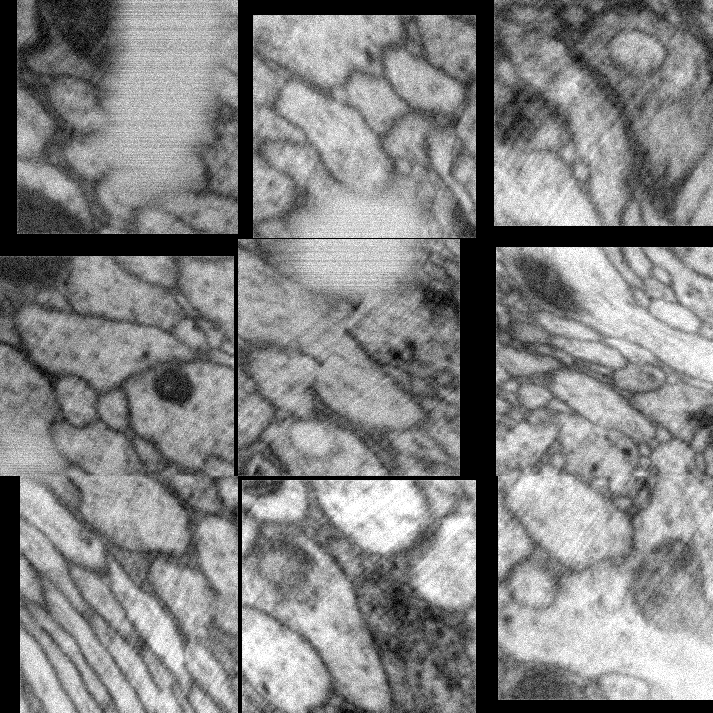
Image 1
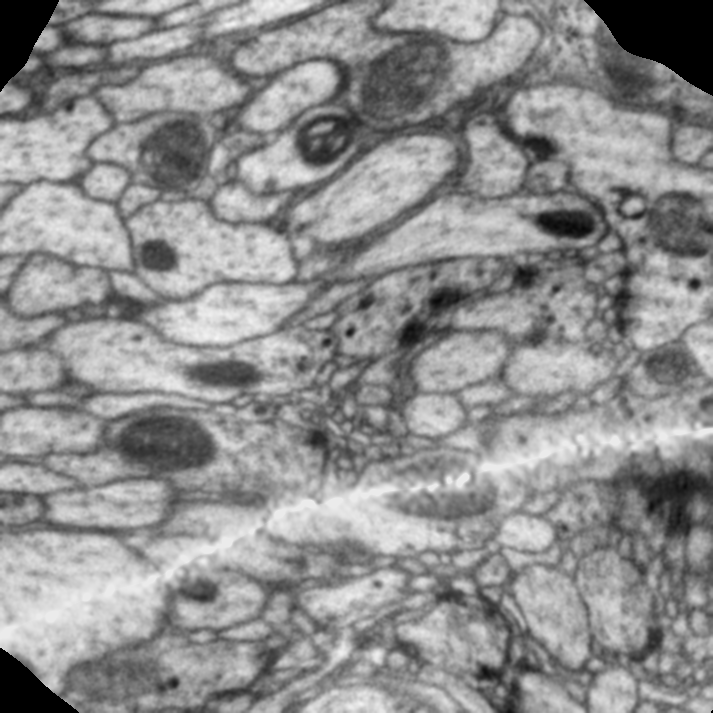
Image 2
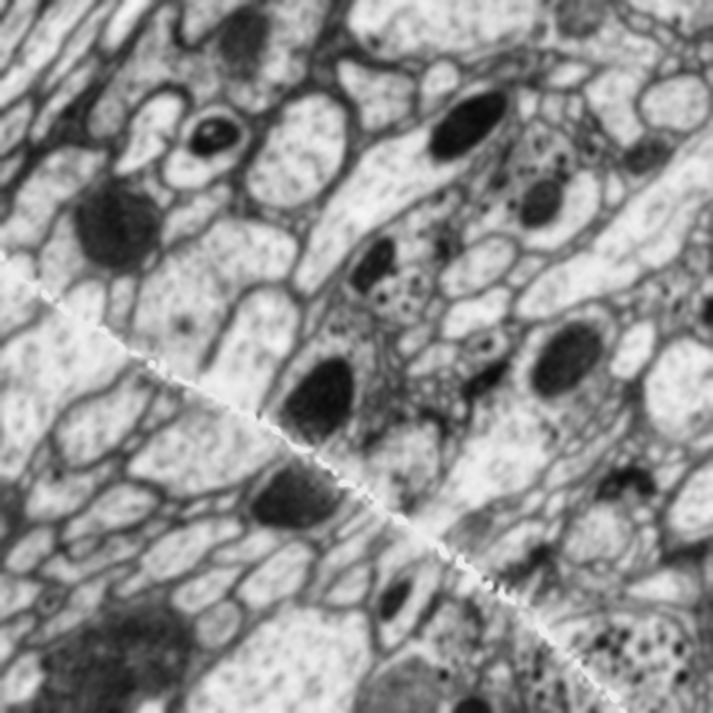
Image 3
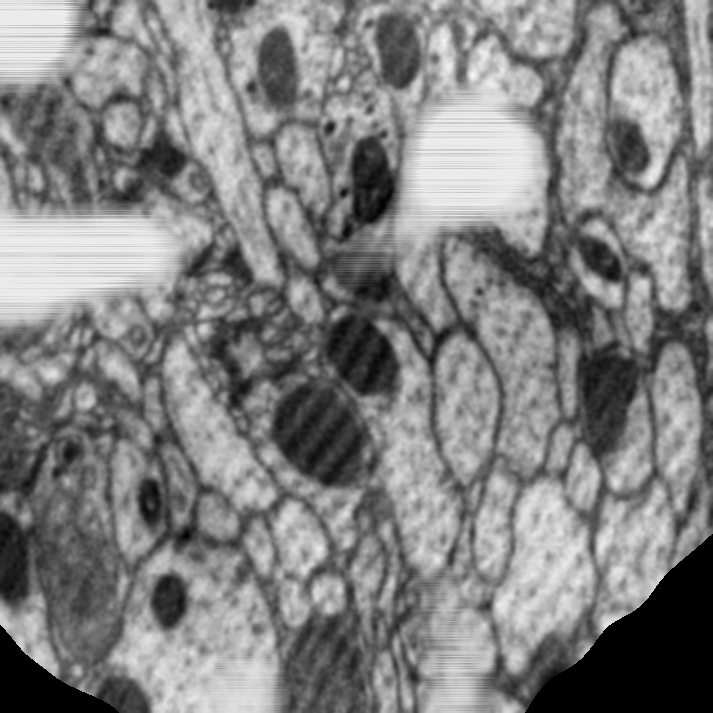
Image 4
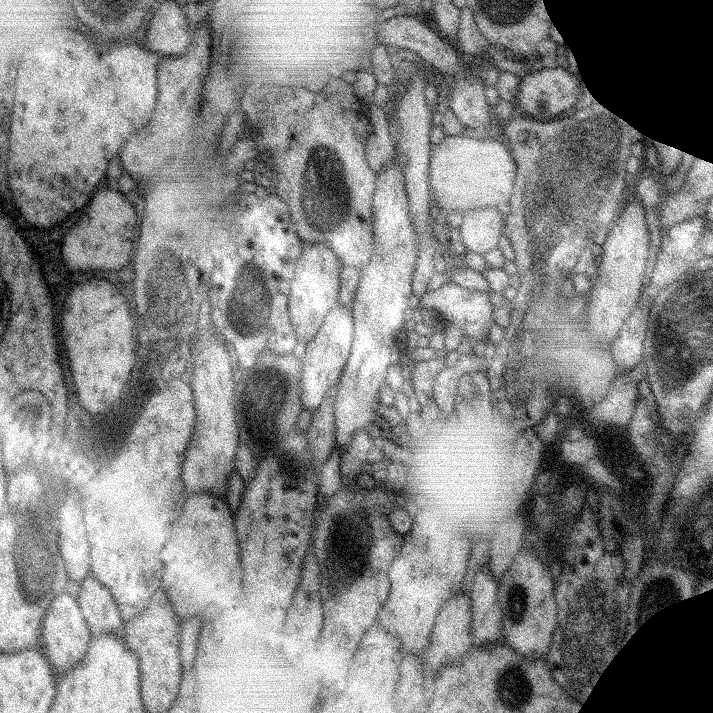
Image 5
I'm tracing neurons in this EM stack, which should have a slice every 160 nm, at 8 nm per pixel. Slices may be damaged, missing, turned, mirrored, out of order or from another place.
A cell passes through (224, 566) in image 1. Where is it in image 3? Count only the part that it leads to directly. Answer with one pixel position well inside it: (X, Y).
(152, 129)

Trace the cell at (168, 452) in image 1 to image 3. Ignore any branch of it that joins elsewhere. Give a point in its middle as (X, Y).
(181, 309)

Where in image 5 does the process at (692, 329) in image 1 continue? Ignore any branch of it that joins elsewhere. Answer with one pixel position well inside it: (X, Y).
(480, 230)

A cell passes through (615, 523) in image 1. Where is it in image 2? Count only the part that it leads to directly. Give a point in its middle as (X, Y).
(450, 225)

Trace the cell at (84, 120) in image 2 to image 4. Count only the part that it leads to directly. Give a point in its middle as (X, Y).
(634, 545)

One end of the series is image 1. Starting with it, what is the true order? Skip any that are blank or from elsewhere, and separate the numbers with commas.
1, 2, 3, 4, 5

